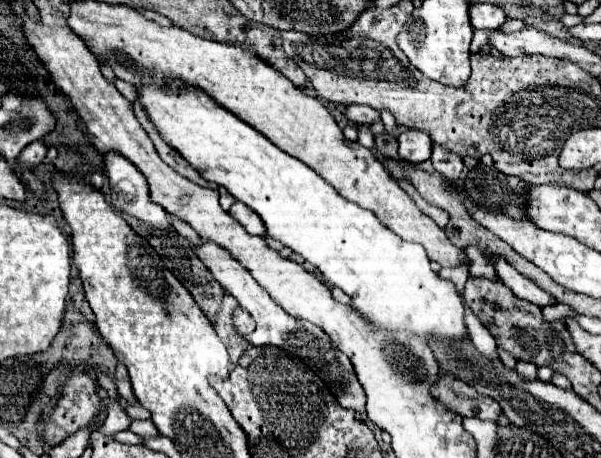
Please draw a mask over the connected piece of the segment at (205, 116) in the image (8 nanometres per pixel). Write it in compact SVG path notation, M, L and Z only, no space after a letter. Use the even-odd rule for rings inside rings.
M176 78L170 86L136 86L138 102L146 116L158 128L160 138L172 146L202 178L224 186L236 200L250 206L266 224L266 234L280 240L284 246L300 254L308 264L320 268L324 282L332 288L342 288L352 296L356 310L378 326L378 330L410 330L414 336L426 342L430 334L444 338L468 336L464 324L464 306L452 282L438 278L430 268L426 250L420 244L406 242L388 228L382 228L380 220L370 212L344 200L324 178L320 178L304 162L290 158L278 146L274 146L250 124L242 122L236 114L228 112L204 90L186 84Z

